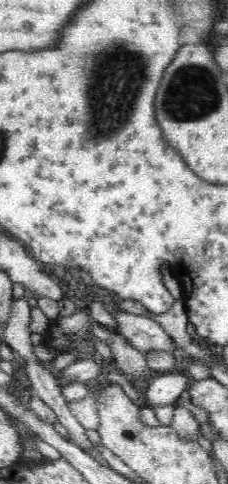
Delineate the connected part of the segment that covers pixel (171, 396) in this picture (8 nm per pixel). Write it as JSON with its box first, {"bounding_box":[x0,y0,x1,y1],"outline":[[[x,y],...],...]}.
{"bounding_box":[143,368,190,405],"outline":[[[178,368],[156,377],[143,395],[152,405],[174,404],[180,400],[182,392],[188,390],[189,387],[190,380],[186,377],[186,372]]]}

